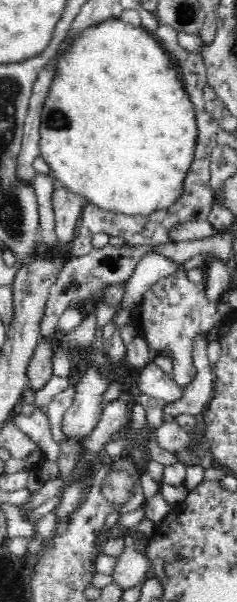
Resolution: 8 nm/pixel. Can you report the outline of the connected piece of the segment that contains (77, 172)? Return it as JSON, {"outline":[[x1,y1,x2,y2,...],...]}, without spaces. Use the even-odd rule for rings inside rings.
{"outline":[[119,17,98,21,93,25,86,25,79,33,76,33,65,49,57,52,54,65,54,76,50,82,50,90,46,94,44,106,41,110,40,129,40,154,48,164,49,170,56,182,64,184,68,190,84,198,85,202,96,204,111,212,121,214,152,214,154,210,172,206,173,200,180,196,181,180,189,169,189,162,194,158,194,144,196,144,196,113,194,107,184,91,184,84,179,78,179,72,164,47,148,32,143,25,134,26,128,24]]}

